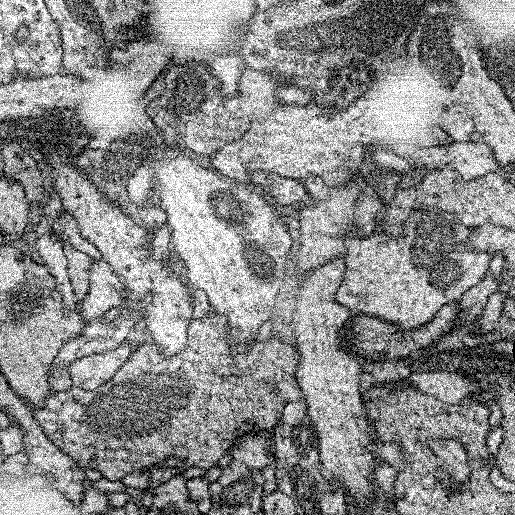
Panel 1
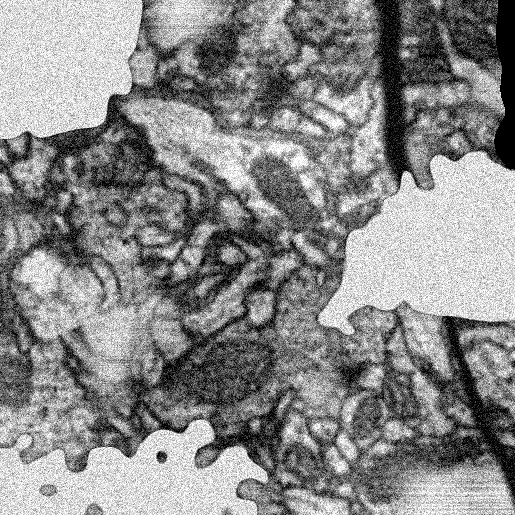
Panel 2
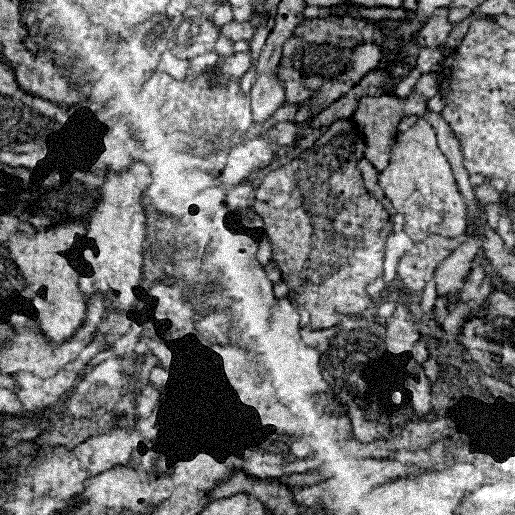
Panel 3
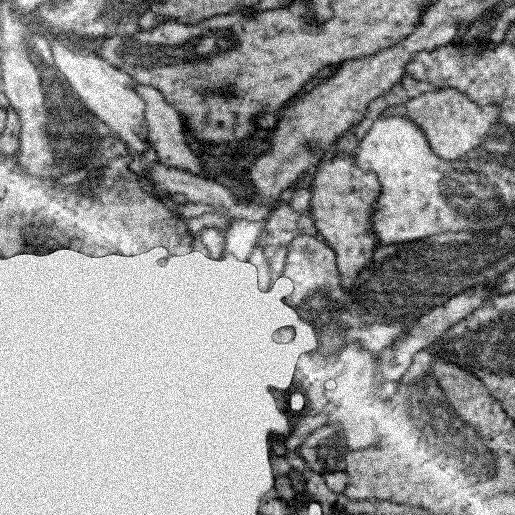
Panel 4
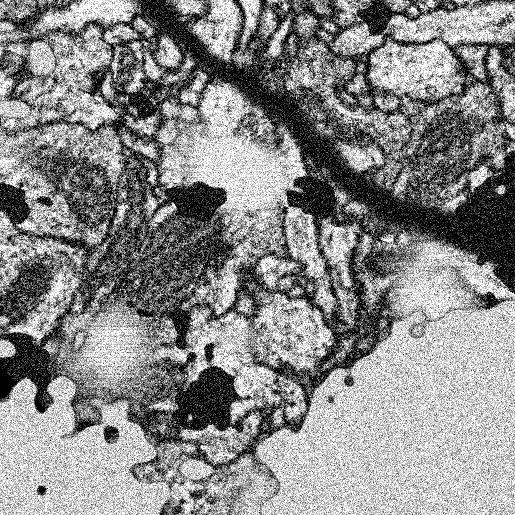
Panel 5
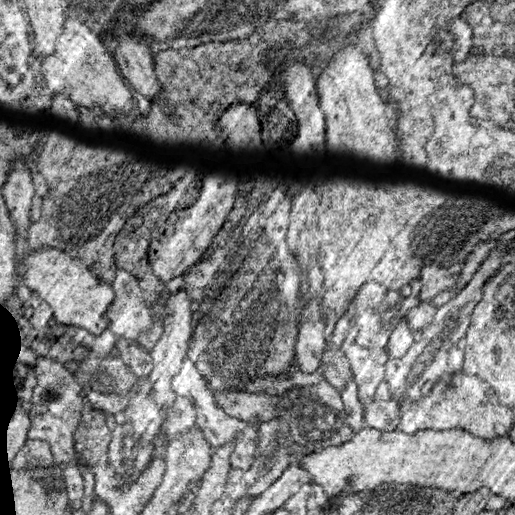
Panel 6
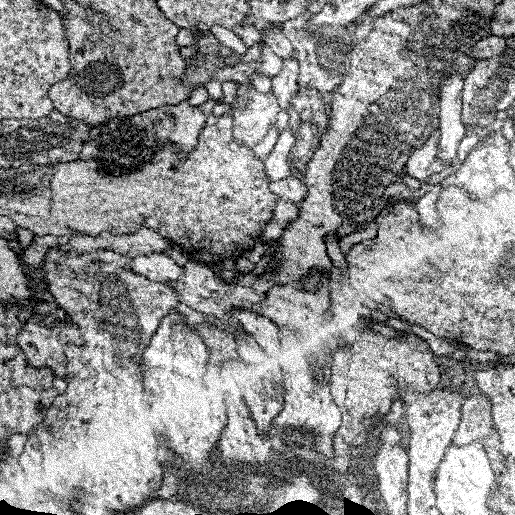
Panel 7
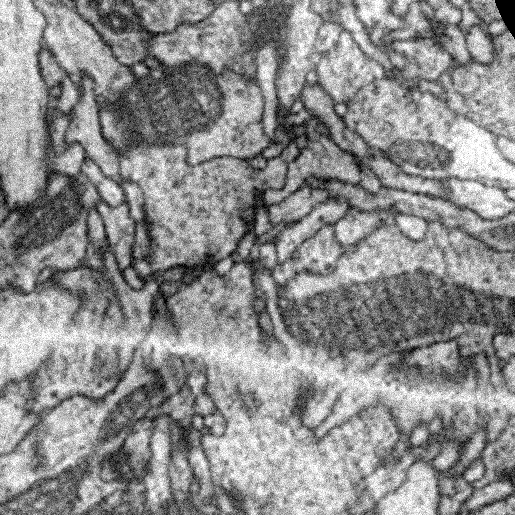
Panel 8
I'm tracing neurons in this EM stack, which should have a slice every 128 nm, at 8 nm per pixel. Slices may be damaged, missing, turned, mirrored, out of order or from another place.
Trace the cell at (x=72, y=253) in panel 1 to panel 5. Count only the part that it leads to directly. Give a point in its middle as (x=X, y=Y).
(x=317, y=116)

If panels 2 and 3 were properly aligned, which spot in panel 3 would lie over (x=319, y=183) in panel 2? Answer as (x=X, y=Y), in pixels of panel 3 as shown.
(x=152, y=280)

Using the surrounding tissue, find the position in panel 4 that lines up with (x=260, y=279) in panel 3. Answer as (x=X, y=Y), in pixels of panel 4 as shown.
(x=182, y=195)

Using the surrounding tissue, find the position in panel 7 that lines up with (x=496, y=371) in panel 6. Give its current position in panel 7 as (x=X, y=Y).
(x=152, y=15)

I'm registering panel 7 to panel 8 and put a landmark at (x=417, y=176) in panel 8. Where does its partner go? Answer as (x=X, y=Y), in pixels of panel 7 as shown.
(x=320, y=18)

